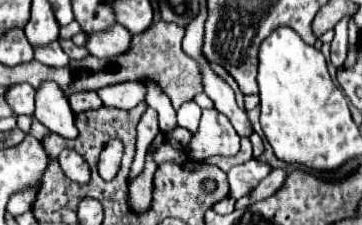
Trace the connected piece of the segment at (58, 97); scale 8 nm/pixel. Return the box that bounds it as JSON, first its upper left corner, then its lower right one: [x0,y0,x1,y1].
[34,81,78,139]

